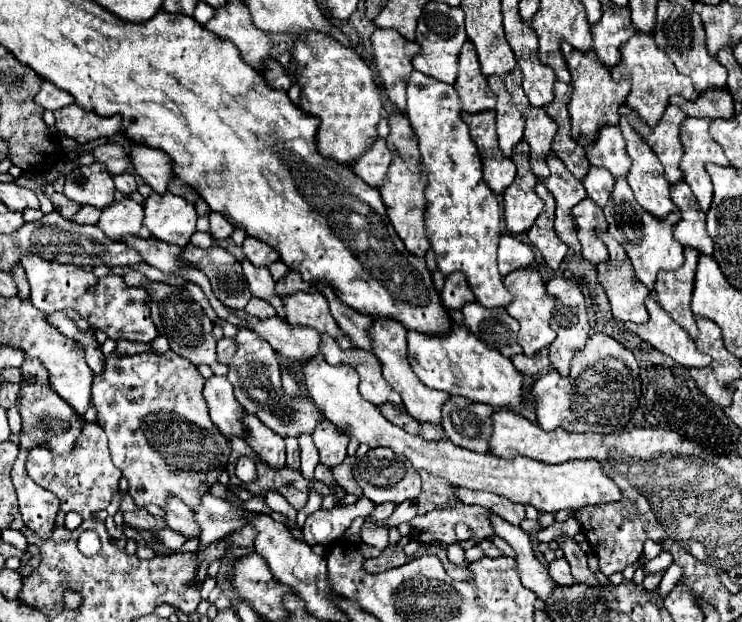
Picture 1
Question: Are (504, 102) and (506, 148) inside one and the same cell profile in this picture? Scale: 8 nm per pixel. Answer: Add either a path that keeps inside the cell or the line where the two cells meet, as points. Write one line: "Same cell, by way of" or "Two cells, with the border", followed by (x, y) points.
Same cell, by way of (510, 123)

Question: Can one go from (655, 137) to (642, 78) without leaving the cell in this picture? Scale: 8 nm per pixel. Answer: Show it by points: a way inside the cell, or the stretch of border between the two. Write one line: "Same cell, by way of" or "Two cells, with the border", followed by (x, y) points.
Two cells, with the border (626, 103), (650, 127), (657, 125), (657, 122), (663, 117), (665, 108), (668, 108), (670, 103)

